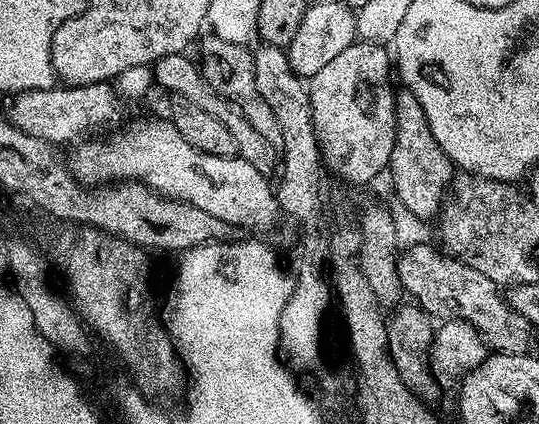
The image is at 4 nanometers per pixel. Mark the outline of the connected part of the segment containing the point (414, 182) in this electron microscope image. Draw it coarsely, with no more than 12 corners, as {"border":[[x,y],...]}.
{"border":[[395,94],[394,200],[431,219],[453,166],[421,103]]}

